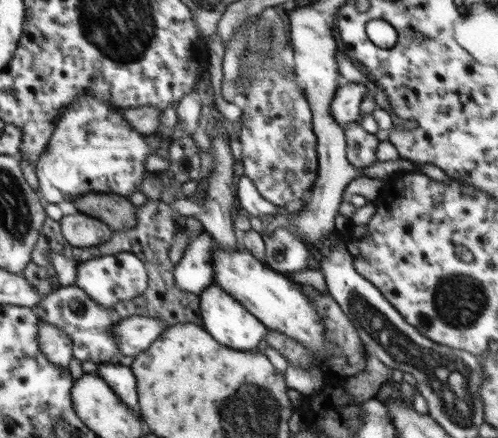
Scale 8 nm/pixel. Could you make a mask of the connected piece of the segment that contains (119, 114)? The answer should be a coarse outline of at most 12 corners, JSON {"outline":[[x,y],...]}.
{"outline":[[84,90],[35,162],[38,195],[140,191],[125,108]]}

